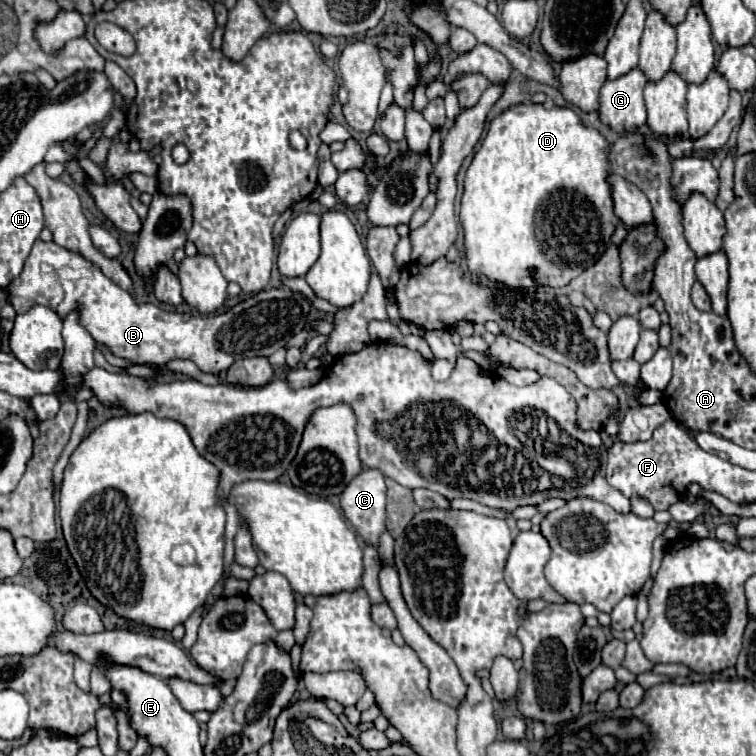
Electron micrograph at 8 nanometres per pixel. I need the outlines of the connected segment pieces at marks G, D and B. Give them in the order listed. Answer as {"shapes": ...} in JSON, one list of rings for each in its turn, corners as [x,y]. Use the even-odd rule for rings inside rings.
{"shapes":[[[[638,67],[618,79],[606,79],[600,89],[600,119],[616,131],[644,125],[646,105],[642,89],[646,81],[646,75]]],[[[522,103],[514,105],[506,111],[502,111],[498,117],[492,119],[490,129],[486,139],[480,145],[480,151],[474,155],[466,179],[464,179],[464,195],[462,195],[462,205],[460,205],[460,221],[464,227],[464,245],[466,245],[466,259],[468,259],[468,269],[470,273],[480,273],[486,275],[492,281],[504,283],[514,289],[522,287],[534,287],[534,285],[550,285],[550,287],[564,287],[568,285],[574,277],[578,277],[582,271],[586,271],[590,265],[602,257],[606,247],[610,245],[610,239],[616,231],[616,225],[620,219],[614,213],[614,199],[612,199],[612,185],[608,183],[610,175],[610,163],[608,163],[608,147],[610,143],[606,137],[594,129],[588,127],[580,121],[580,117],[570,109],[570,107],[552,107],[546,109],[544,105],[536,103]]],[[[42,239],[34,243],[24,271],[6,289],[12,293],[10,303],[16,313],[26,313],[32,305],[40,303],[52,307],[60,317],[78,309],[80,323],[116,357],[148,367],[164,367],[172,359],[190,359],[200,371],[214,375],[228,369],[234,361],[258,355],[270,357],[280,347],[286,347],[306,327],[312,309],[312,303],[302,293],[282,291],[282,287],[260,291],[224,313],[210,315],[180,313],[152,303],[138,303],[84,257]]]]}

